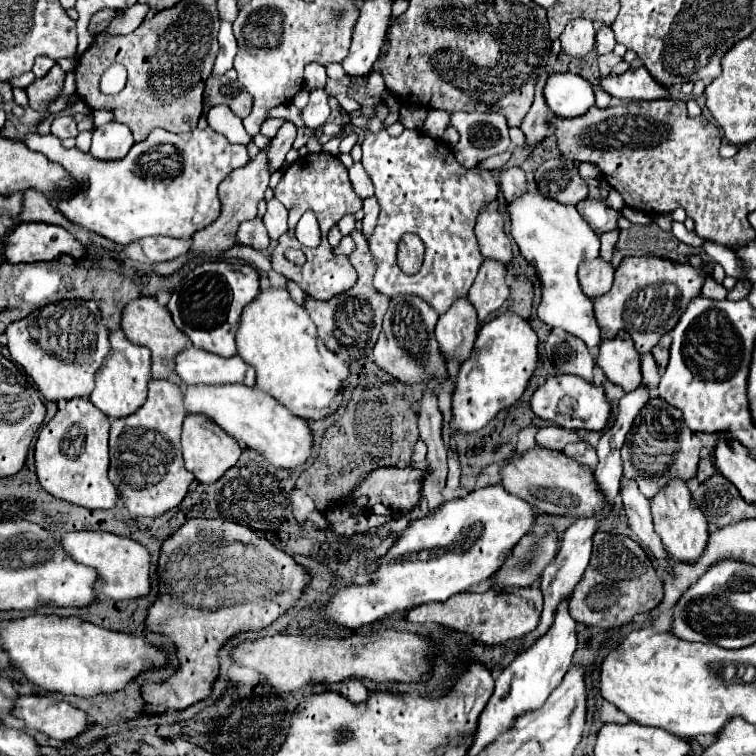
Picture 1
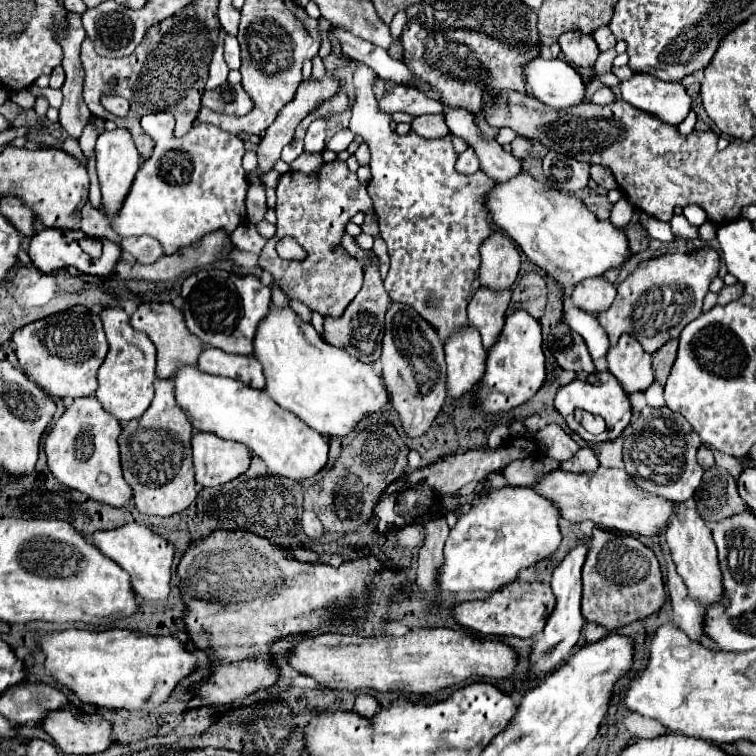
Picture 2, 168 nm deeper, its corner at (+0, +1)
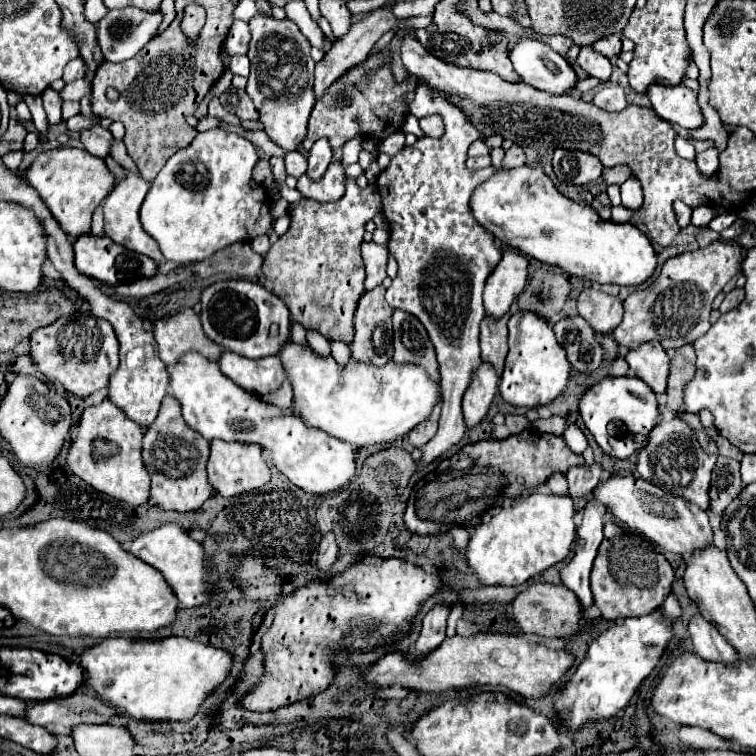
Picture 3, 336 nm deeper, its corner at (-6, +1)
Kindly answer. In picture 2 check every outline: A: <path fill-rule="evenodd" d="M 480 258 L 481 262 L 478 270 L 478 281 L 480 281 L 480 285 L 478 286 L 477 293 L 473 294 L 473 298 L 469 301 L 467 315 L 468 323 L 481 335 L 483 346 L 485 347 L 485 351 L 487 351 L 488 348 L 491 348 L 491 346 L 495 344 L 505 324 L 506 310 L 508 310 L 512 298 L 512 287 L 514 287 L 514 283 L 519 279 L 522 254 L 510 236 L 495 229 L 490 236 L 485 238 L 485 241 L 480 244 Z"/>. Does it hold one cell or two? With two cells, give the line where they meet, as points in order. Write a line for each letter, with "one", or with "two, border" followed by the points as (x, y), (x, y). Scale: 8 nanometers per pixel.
A: two, border (480, 285), (482, 284), (493, 289), (511, 289)

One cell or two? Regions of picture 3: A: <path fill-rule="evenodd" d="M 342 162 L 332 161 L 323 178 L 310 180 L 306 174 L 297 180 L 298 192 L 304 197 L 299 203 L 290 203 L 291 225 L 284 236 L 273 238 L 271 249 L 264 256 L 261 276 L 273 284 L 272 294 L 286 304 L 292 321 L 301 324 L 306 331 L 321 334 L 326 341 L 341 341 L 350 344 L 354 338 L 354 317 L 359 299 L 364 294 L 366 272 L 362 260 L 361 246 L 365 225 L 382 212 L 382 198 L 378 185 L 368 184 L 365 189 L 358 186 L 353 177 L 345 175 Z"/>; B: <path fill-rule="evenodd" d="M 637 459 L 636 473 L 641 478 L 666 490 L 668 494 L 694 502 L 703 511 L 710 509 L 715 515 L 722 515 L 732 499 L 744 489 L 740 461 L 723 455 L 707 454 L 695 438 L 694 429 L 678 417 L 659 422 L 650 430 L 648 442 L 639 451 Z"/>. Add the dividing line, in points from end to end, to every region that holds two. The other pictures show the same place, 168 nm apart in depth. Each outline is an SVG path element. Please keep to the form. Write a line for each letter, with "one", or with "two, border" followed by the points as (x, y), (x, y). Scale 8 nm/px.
A: two, border (347, 176), (344, 194), (340, 198), (325, 202), (316, 201), (308, 197), (304, 198)
B: two, border (718, 455), (711, 472), (708, 488), (710, 508)

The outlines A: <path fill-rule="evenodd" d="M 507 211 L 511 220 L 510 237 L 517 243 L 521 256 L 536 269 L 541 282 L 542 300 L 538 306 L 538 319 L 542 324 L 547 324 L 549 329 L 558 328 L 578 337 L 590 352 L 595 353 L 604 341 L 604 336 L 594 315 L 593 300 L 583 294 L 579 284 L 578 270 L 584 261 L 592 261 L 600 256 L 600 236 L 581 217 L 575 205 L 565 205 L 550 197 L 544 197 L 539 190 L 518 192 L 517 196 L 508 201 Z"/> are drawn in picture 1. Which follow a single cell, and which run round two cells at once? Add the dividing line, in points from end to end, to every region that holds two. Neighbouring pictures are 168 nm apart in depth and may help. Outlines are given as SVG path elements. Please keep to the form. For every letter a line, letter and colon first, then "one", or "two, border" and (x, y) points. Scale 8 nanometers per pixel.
A: one

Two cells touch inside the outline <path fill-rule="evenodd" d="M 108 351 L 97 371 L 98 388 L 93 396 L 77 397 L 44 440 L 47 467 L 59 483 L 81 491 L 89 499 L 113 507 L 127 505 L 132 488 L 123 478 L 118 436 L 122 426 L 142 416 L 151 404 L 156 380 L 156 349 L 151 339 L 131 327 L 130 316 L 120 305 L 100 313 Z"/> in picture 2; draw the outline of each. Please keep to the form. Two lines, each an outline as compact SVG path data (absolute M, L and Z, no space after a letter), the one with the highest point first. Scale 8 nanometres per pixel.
M120 305L105 308L100 313L108 340L108 351L97 371L97 400L106 412L112 414L122 426L142 416L151 404L156 380L156 349L151 339L131 327L130 316Z
M96 396L77 397L44 440L47 467L59 483L81 491L89 499L113 507L127 505L132 499L132 488L123 478L120 464L118 436L122 425L106 412Z

